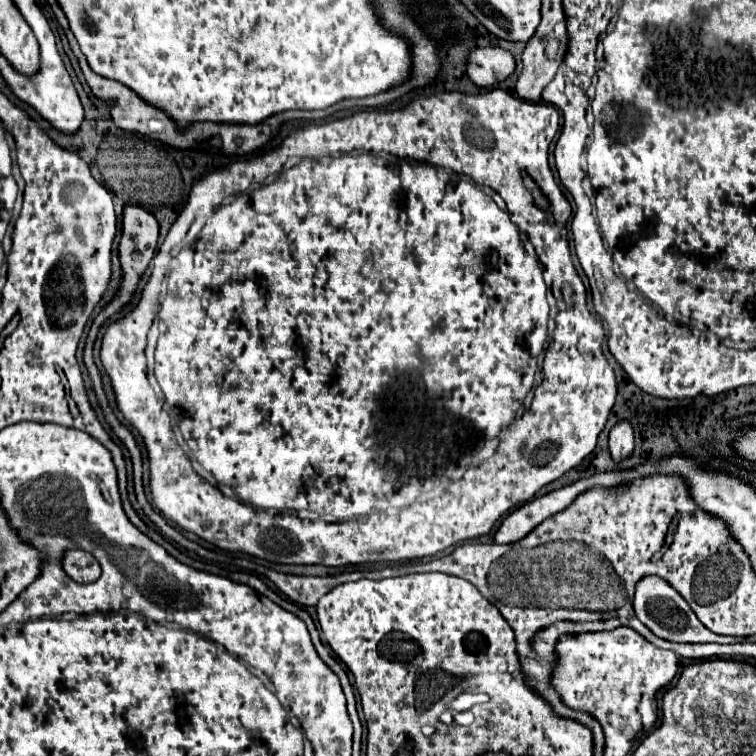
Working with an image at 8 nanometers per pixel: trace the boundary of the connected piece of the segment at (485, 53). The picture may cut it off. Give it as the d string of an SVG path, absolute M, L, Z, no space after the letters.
M490 47L490 49L474 49L470 53L468 61L468 77L478 85L478 87L494 87L508 79L516 69L514 57L500 49L500 47Z

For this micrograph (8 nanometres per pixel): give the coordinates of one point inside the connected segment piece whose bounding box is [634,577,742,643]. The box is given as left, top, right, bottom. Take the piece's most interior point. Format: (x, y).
(662, 610)

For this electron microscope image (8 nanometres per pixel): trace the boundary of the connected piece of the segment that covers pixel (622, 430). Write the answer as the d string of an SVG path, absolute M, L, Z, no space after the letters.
M620 421L610 431L608 449L610 449L610 455L616 463L620 463L622 459L628 459L634 453L634 431L628 421Z

